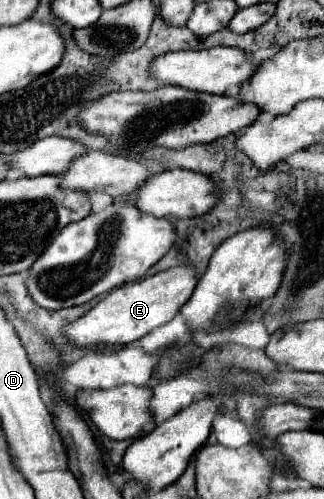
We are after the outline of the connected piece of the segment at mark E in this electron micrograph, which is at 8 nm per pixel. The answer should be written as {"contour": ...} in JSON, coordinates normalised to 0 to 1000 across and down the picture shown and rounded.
{"contour":[[[537,533],[525,541],[457,553],[444,561],[383,569],[370,577],[352,577],[321,601],[309,601],[253,637],[204,653],[204,669],[216,673],[216,685],[241,693],[309,689],[309,685],[401,689],[451,673],[475,657],[519,649],[580,605],[605,569],[611,569],[611,553],[599,533]]]}

